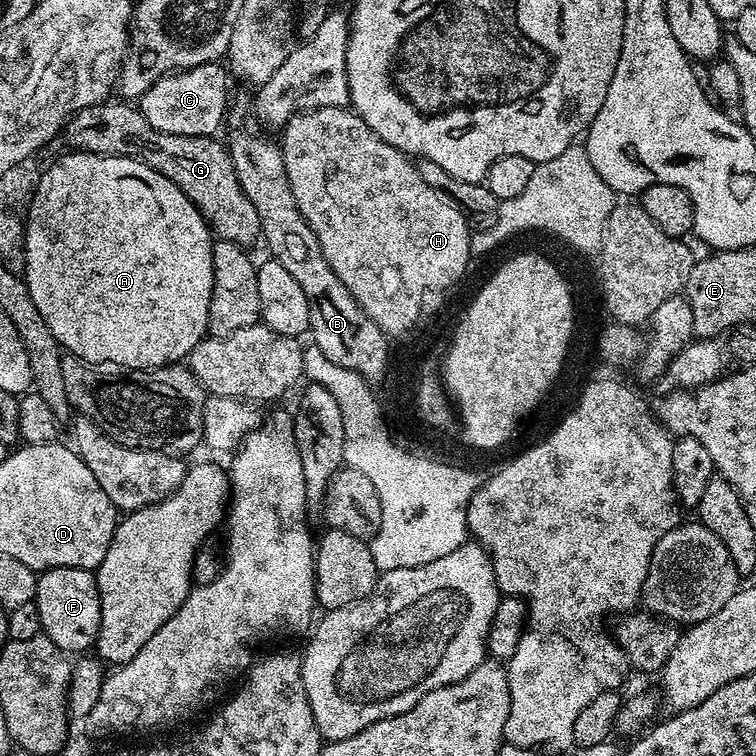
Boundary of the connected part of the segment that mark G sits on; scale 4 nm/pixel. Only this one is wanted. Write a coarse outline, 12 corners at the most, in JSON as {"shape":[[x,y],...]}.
{"shape":[[109,98],[75,112],[67,147],[133,155],[194,202],[213,237],[262,233],[227,147],[154,130]]}

